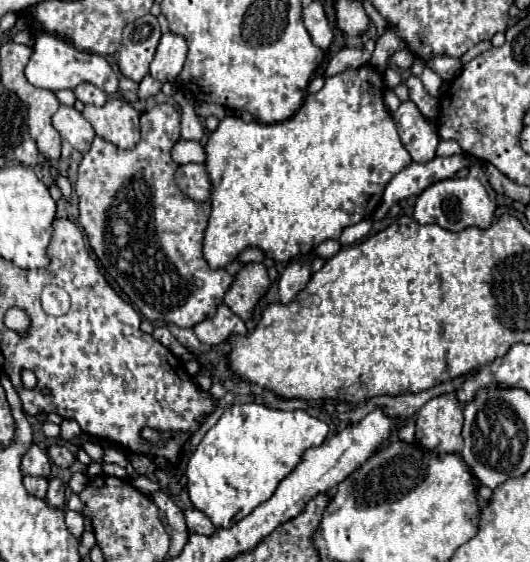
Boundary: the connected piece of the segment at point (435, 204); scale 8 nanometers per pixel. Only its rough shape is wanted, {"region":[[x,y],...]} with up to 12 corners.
{"region":[[477,166],[431,184],[419,224],[459,232],[495,222],[495,190]]}

